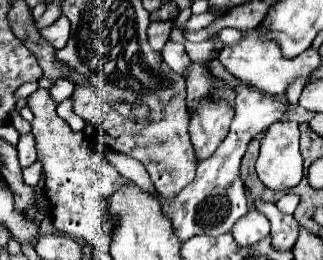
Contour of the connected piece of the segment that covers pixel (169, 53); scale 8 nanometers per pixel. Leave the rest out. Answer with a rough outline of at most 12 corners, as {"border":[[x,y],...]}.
{"border":[[178,42],[162,48],[162,58],[174,72],[186,76],[192,60]]}

